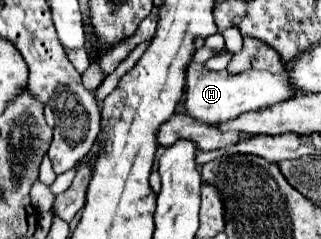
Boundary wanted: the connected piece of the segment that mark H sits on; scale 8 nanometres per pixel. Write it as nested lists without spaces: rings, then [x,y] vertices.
[[[189,64],[187,68],[187,102],[185,112],[197,120],[217,124],[233,120],[243,112],[253,112],[259,108],[267,108],[271,104],[279,104],[297,96],[287,88],[287,74],[271,74],[259,70],[245,70],[241,74],[229,74],[227,70],[215,72],[207,70],[203,64]]]

